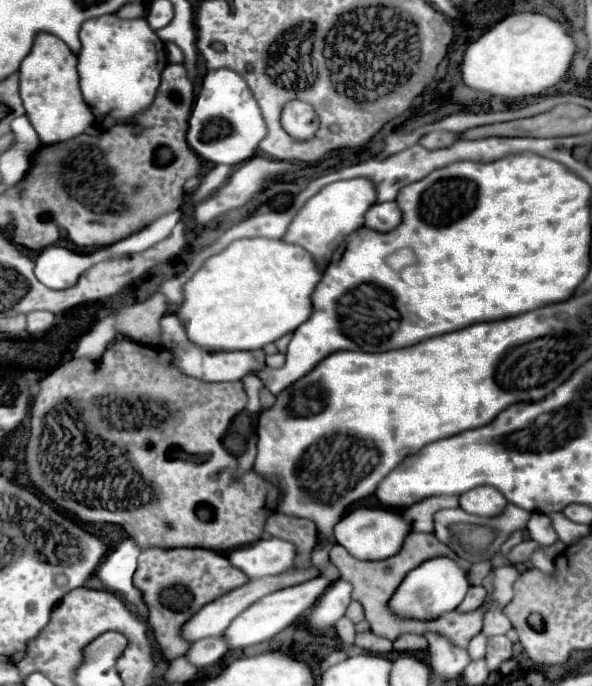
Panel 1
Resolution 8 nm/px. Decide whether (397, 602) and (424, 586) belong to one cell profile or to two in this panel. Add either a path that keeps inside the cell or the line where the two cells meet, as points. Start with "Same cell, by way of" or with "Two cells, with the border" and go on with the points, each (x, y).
Same cell, by way of (406, 587)

